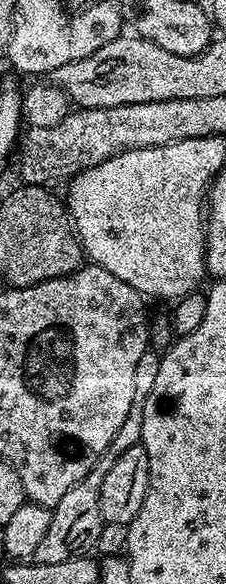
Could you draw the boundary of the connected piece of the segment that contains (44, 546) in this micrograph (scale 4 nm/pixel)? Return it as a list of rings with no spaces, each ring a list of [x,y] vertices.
[[[148,348],[141,356],[137,368],[133,371],[133,408],[129,408],[129,416],[125,416],[125,424],[117,431],[117,436],[113,436],[113,441],[109,443],[109,448],[101,452],[97,464],[82,478],[51,510],[51,523],[49,532],[41,540],[35,553],[35,562],[60,562],[72,556],[82,555],[90,551],[96,545],[99,533],[104,525],[101,516],[101,484],[105,481],[105,472],[109,472],[111,462],[121,456],[129,448],[140,445],[143,436],[143,400],[153,392],[153,383],[157,380],[157,368],[159,367],[160,355],[154,349]]]

